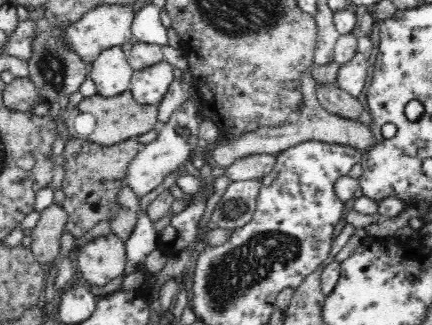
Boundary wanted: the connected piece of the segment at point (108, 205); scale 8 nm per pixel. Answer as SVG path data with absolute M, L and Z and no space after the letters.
M69 138L61 155L64 157L64 176L61 189L65 199L60 204L67 213L65 229L79 242L91 234L91 229L99 221L114 219L117 195L122 188L121 179L130 161L145 147L136 138L124 140L112 146L99 145L90 141Z

